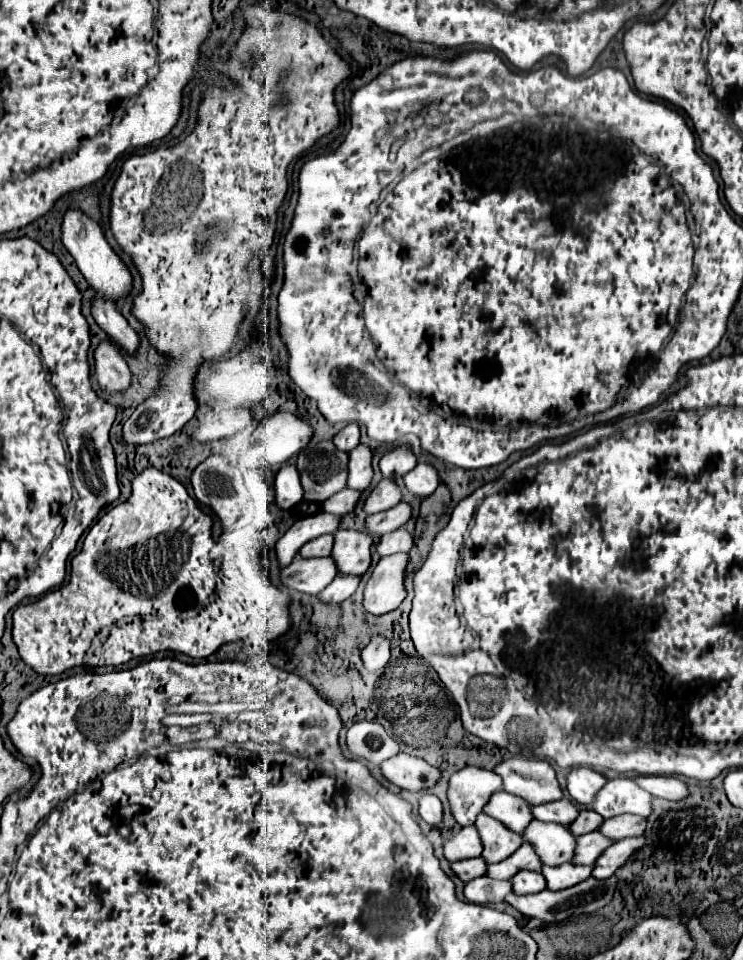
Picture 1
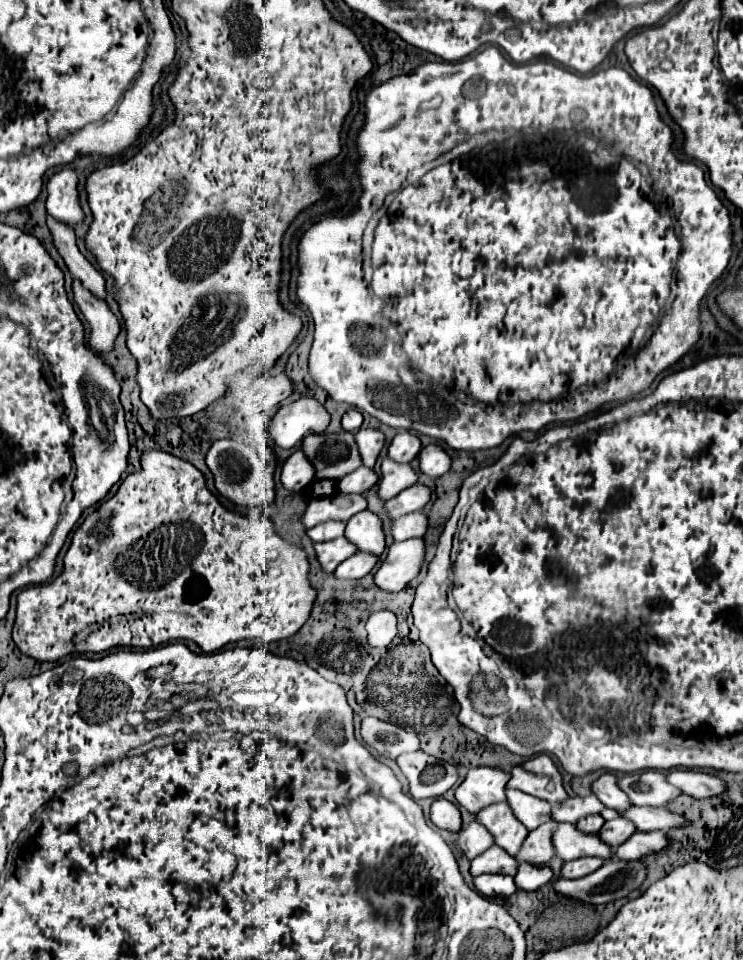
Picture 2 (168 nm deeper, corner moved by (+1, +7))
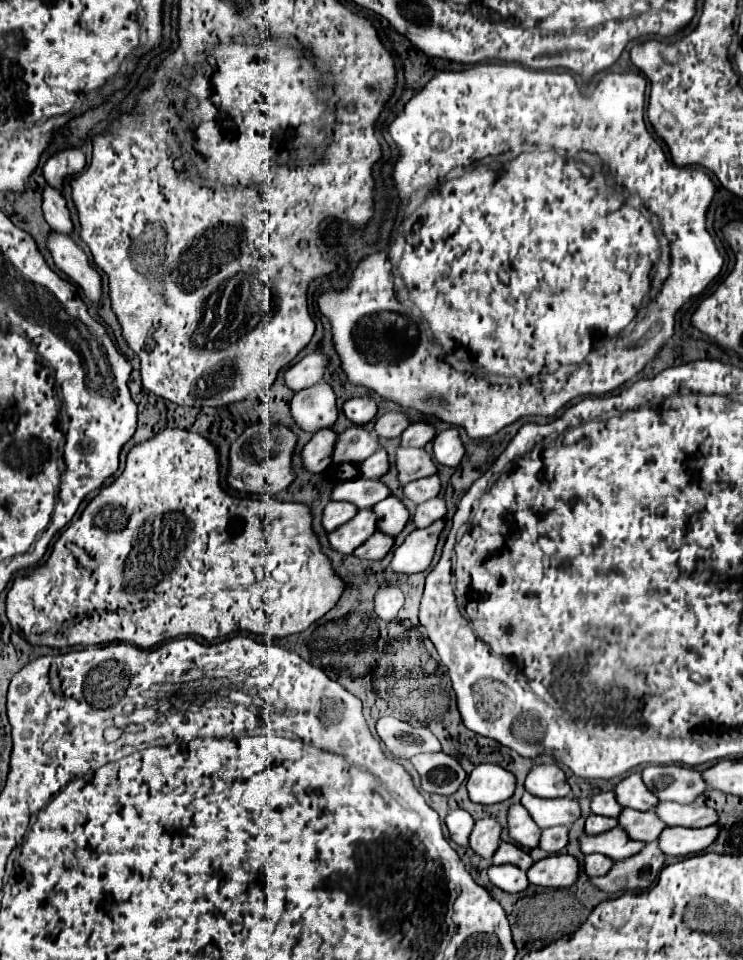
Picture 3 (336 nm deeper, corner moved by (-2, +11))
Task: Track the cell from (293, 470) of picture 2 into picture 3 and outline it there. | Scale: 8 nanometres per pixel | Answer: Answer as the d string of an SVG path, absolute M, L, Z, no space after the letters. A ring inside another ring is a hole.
M323 430L313 434L313 438L303 446L301 460L307 472L319 474L331 464L331 444L335 442L335 436L333 430Z

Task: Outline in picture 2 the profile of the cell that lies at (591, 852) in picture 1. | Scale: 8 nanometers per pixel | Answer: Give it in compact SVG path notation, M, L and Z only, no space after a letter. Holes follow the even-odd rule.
M618 816L618 818L610 820L610 822L606 822L606 824L602 826L602 830L600 830L598 836L600 836L608 846L616 848L616 846L622 844L624 840L628 840L628 836L632 836L634 832L636 832L636 826L634 826L630 820L624 820L624 816Z

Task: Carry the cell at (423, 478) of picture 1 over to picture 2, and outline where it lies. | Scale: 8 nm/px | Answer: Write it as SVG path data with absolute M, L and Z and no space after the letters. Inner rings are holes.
M430 444L430 446L422 448L422 452L420 452L420 470L424 474L438 478L438 476L446 474L450 470L450 466L452 466L452 460L444 452L442 446Z

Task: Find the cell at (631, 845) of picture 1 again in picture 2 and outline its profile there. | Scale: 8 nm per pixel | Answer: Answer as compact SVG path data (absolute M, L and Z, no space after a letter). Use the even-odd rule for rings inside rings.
M636 832L624 844L614 848L614 858L620 860L640 860L648 854L660 852L668 846L666 832Z

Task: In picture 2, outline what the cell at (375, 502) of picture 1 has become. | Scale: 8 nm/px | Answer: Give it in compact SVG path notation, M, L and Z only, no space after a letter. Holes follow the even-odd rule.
M388 456L382 460L382 478L378 482L378 486L380 486L378 494L382 500L394 498L398 492L406 490L408 486L412 486L416 482L418 482L418 472L410 464L394 462Z

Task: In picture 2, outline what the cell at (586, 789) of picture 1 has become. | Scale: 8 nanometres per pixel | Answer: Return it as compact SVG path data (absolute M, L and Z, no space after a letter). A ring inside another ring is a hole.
M612 772L602 774L592 784L592 790L594 790L594 794L598 796L598 800L604 806L608 806L608 808L612 808L616 812L624 812L624 808L630 808L632 806L630 800L628 800L628 796L626 796L626 792L618 786L618 776L612 774Z

